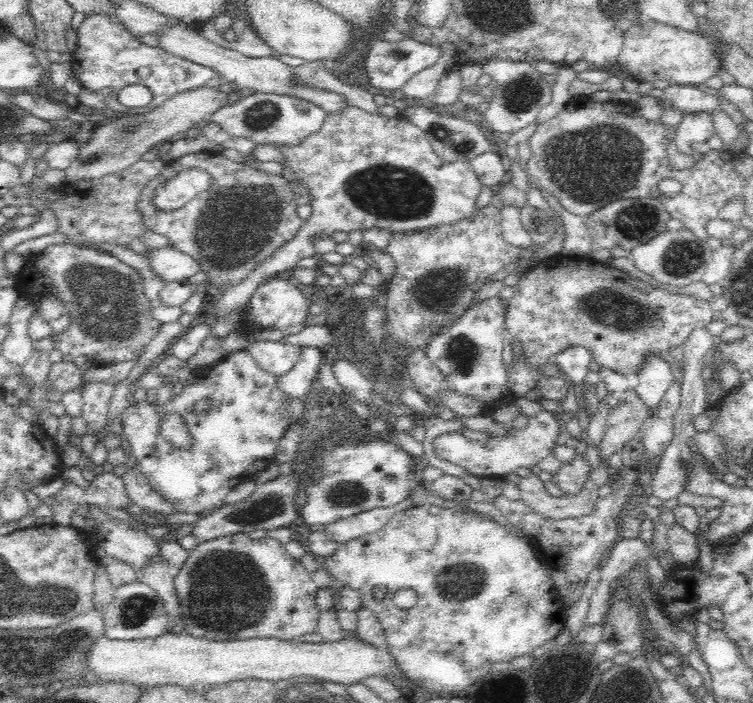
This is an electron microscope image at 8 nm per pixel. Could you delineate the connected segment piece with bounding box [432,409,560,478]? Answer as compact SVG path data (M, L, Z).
M542 409L530 417L523 428L510 426L506 434L489 436L481 440L472 440L460 431L451 431L439 434L433 440L435 456L460 464L472 475L504 477L521 468L538 466L544 458L549 456L556 446L556 440L560 436L560 419L557 414Z

